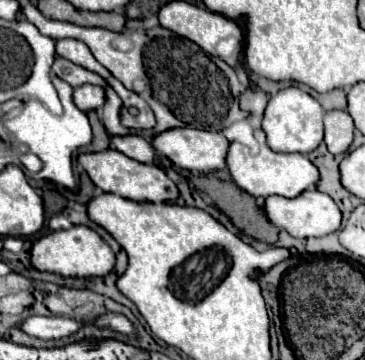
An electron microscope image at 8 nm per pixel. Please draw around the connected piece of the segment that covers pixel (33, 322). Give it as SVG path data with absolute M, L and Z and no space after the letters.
M28 316L18 324L18 328L30 336L42 338L42 340L56 340L74 334L82 324L72 318L60 318L60 316Z

